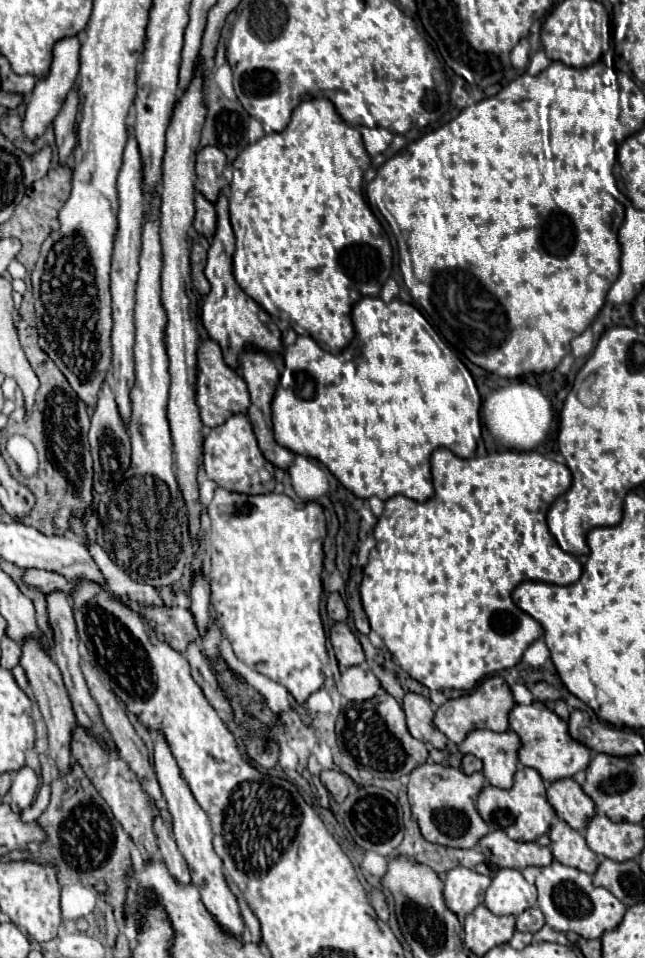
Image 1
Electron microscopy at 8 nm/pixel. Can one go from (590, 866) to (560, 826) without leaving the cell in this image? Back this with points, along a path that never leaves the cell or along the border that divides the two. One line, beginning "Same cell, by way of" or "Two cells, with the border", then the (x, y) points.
Same cell, by way of (587, 860)

